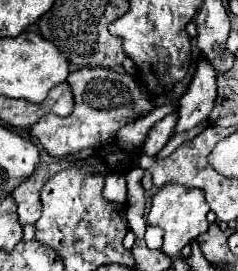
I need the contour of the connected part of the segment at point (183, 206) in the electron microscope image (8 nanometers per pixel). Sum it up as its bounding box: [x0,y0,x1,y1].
[147,185,209,255]

